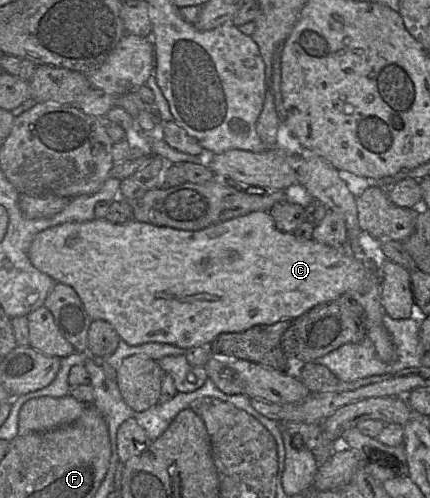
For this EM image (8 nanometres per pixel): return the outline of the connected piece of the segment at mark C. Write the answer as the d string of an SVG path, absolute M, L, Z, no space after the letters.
M266 211L251 212L197 231L161 227L136 220L124 224L114 224L104 218L86 222L67 222L38 233L29 247L28 257L36 269L50 276L56 283L72 287L89 317L92 320L110 323L120 339L130 346L154 342L174 345L185 350L198 346L208 347L222 333L239 333L256 325L272 325L282 320L294 320L313 307L333 301L344 293L355 291L363 294L368 290L368 268L362 260L357 259L347 249L334 248L313 238L300 240L293 233L282 232Z

